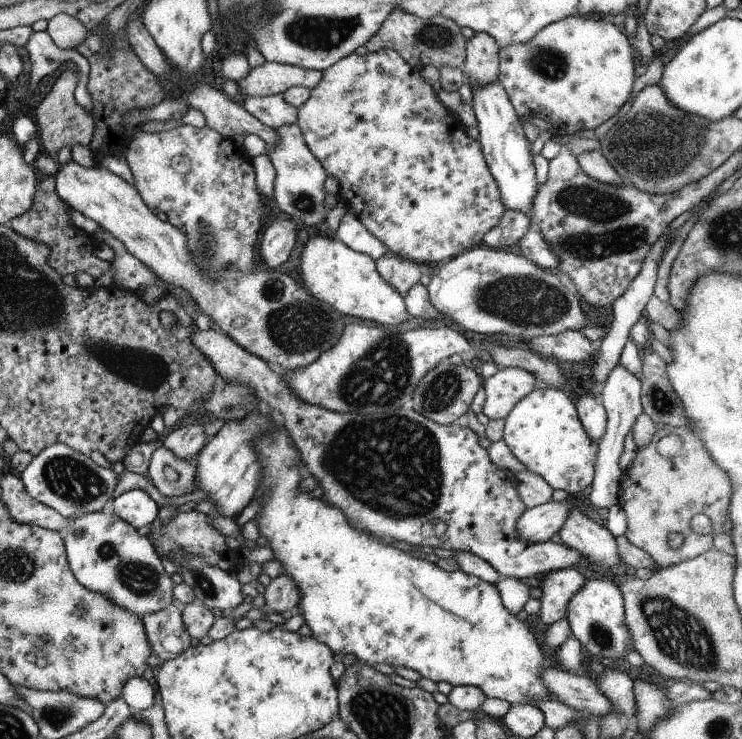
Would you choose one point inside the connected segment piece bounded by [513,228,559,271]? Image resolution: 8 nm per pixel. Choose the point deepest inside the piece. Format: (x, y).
(531, 246)

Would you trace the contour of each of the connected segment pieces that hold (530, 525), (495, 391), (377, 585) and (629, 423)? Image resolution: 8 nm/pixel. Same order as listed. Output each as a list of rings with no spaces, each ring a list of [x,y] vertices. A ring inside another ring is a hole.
[[[570,498],[565,501],[552,499],[546,504],[526,509],[515,524],[517,537],[536,544],[550,541],[550,538],[559,532],[574,505]]]
[[[500,368],[494,376],[487,378],[486,382],[484,382],[484,394],[486,394],[486,398],[484,400],[483,413],[491,420],[506,418],[514,406],[534,390],[537,382],[538,380],[534,374],[528,372],[525,368]]]
[[[282,426],[278,428],[278,432],[274,432],[272,434],[274,438],[264,438],[264,442],[258,442],[258,446],[256,446],[256,450],[260,450],[260,458],[262,458],[262,464],[264,464],[264,482],[262,482],[262,488],[260,488],[260,492],[258,494],[262,494],[262,492],[268,492],[268,500],[266,500],[266,506],[264,506],[264,510],[256,516],[256,520],[258,520],[258,524],[260,524],[260,532],[270,540],[270,546],[274,548],[275,557],[273,560],[279,561],[284,565],[284,570],[286,572],[284,575],[291,576],[299,586],[301,590],[301,601],[298,604],[298,608],[302,607],[303,612],[300,613],[304,616],[305,623],[309,626],[310,630],[312,630],[312,637],[315,639],[318,639],[321,643],[326,643],[326,646],[330,645],[330,648],[334,650],[334,652],[338,652],[338,654],[342,654],[344,656],[345,654],[352,653],[357,656],[357,660],[362,661],[363,664],[368,664],[370,666],[374,666],[374,664],[389,664],[390,666],[405,666],[406,668],[412,668],[412,670],[416,670],[416,672],[419,672],[424,678],[430,678],[430,680],[433,680],[435,683],[438,681],[444,681],[447,683],[450,683],[453,687],[458,685],[472,685],[476,686],[476,688],[479,688],[487,697],[494,697],[494,698],[501,698],[502,700],[507,700],[511,705],[517,704],[524,704],[524,703],[530,703],[531,705],[535,705],[534,702],[530,701],[534,697],[534,700],[553,700],[553,695],[549,692],[549,690],[543,685],[543,681],[541,680],[541,672],[546,667],[552,667],[551,665],[548,665],[548,661],[546,661],[546,658],[544,658],[543,651],[540,649],[540,644],[538,643],[538,640],[536,640],[536,636],[530,631],[528,626],[526,624],[523,624],[523,622],[518,622],[518,618],[516,616],[512,616],[508,610],[506,610],[506,607],[504,606],[504,603],[501,601],[501,596],[499,593],[499,590],[495,587],[495,585],[490,584],[489,582],[484,582],[481,578],[466,574],[465,572],[462,572],[460,570],[454,570],[454,572],[446,572],[446,570],[442,570],[442,568],[438,568],[438,566],[434,566],[434,564],[430,564],[430,562],[422,562],[422,560],[418,560],[418,558],[410,558],[406,552],[402,552],[402,550],[398,550],[398,548],[392,548],[392,546],[388,546],[388,544],[384,544],[382,540],[378,540],[378,538],[374,538],[374,536],[370,536],[370,534],[364,534],[364,532],[358,532],[358,530],[354,530],[350,524],[348,524],[348,520],[342,516],[342,512],[340,510],[336,510],[336,508],[328,508],[324,502],[320,502],[320,500],[314,500],[314,498],[310,498],[308,500],[308,494],[304,494],[304,492],[300,492],[298,490],[298,484],[300,484],[300,480],[302,480],[302,476],[300,476],[300,470],[298,470],[298,462],[300,462],[300,454],[298,454],[298,450],[294,448],[294,444],[292,442],[288,442],[288,438],[282,434]]]
[[[616,365],[608,375],[603,386],[599,387],[598,400],[602,402],[607,412],[607,427],[599,440],[599,453],[595,464],[593,483],[590,485],[590,498],[594,510],[610,508],[620,502],[623,492],[621,479],[623,472],[618,461],[622,454],[625,436],[631,432],[635,420],[643,413],[641,405],[641,382],[622,365]]]

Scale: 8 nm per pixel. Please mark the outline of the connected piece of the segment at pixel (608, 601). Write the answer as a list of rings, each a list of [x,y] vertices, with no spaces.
[[[590,578],[585,580],[585,585],[573,594],[567,606],[565,618],[574,635],[595,662],[602,658],[619,661],[626,660],[626,650],[633,645],[631,632],[626,626],[625,606],[620,588],[612,581],[612,578]]]

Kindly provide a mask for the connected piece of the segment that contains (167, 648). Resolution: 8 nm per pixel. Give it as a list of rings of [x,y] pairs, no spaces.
[[[176,603],[163,611],[142,617],[152,652],[163,661],[174,660],[192,647],[192,637],[183,621],[182,606]]]

